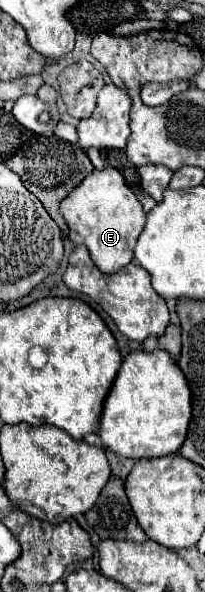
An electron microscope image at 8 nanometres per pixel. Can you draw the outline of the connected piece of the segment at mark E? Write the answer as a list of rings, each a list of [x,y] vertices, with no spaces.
[[[105,167],[85,177],[81,185],[61,201],[61,213],[69,225],[69,239],[89,249],[101,273],[111,275],[133,261],[133,247],[145,227],[145,211],[117,169]]]

